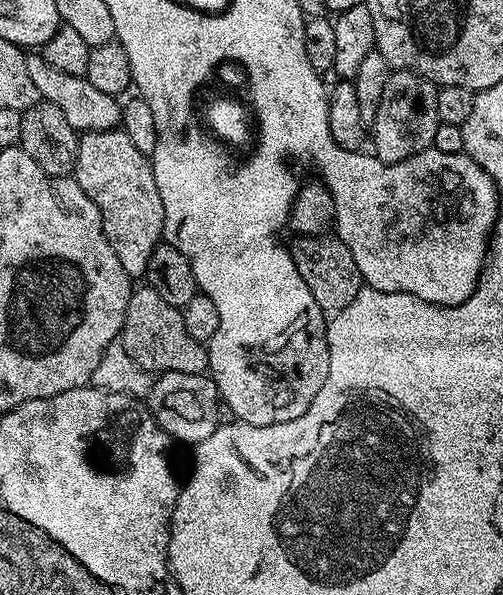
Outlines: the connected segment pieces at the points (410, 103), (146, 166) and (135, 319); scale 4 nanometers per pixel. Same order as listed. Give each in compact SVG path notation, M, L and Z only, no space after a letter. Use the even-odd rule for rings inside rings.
M396 70L382 90L382 102L378 114L370 126L370 148L384 164L397 164L422 150L432 147L434 130L438 130L437 85L413 72Z
M119 127L105 132L85 132L80 136L80 145L76 155L76 171L74 178L78 186L98 206L102 214L102 226L106 238L110 242L110 250L118 254L118 262L122 262L122 270L133 278L143 277L148 271L150 254L154 254L157 244L164 235L164 203L162 194L158 194L158 182L154 182L154 170L151 159Z
M147 286L137 287L133 291L126 306L124 329L120 331L118 340L123 344L126 354L130 354L138 367L147 372L177 372L199 376L208 372L208 349L190 338L183 311L170 306L170 302L165 302L155 290Z

